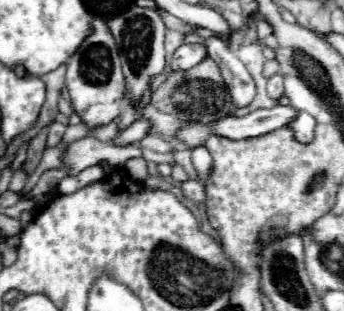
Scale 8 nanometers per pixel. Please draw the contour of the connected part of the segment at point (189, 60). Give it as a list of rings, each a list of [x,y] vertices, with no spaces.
[[[184,44],[174,52],[172,58],[172,70],[188,70],[200,64],[206,58],[206,50],[202,44]]]

